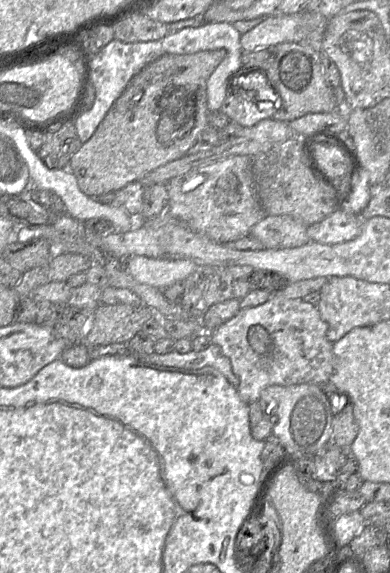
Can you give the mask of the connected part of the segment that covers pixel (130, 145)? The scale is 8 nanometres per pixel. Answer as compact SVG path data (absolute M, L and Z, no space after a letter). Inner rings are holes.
M224 49L188 55L165 55L136 75L111 107L93 136L82 144L70 160L69 170L75 175L81 191L91 198L118 192L130 183L143 180L153 170L187 155L189 149L197 143L200 133L209 126L207 80L225 56Z

